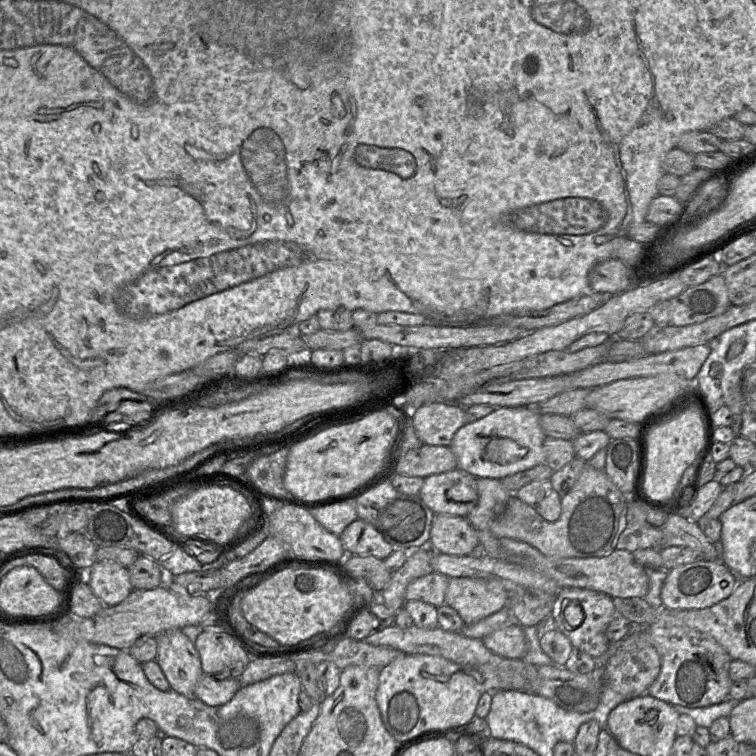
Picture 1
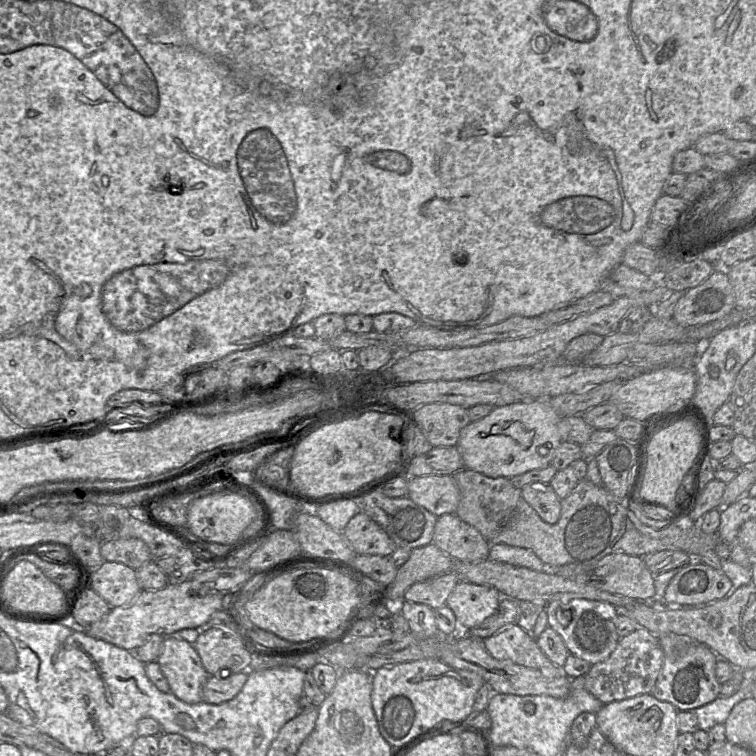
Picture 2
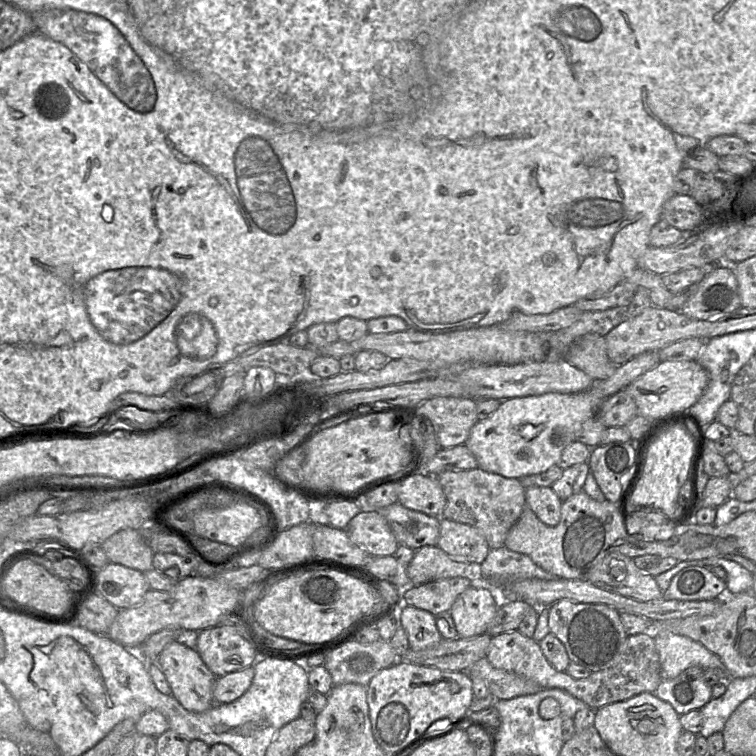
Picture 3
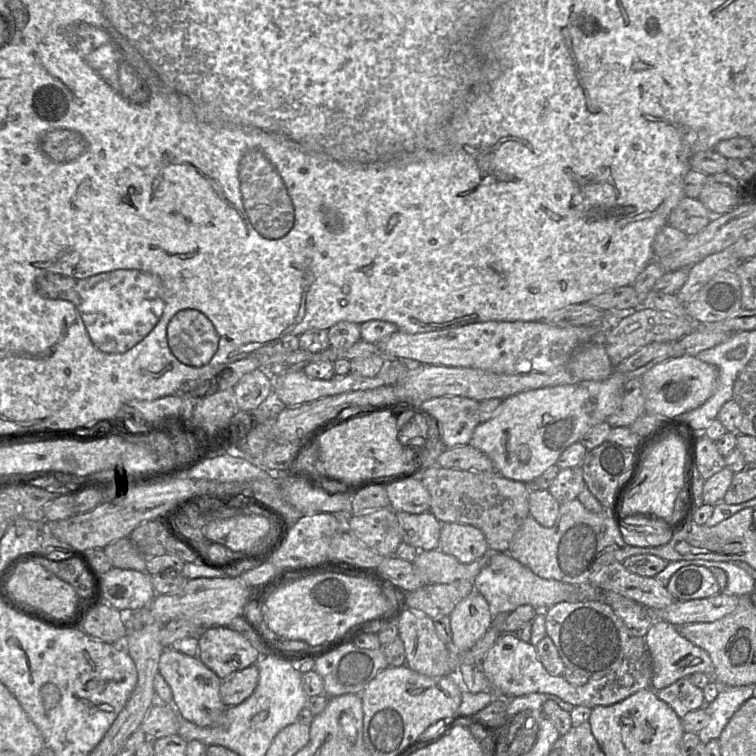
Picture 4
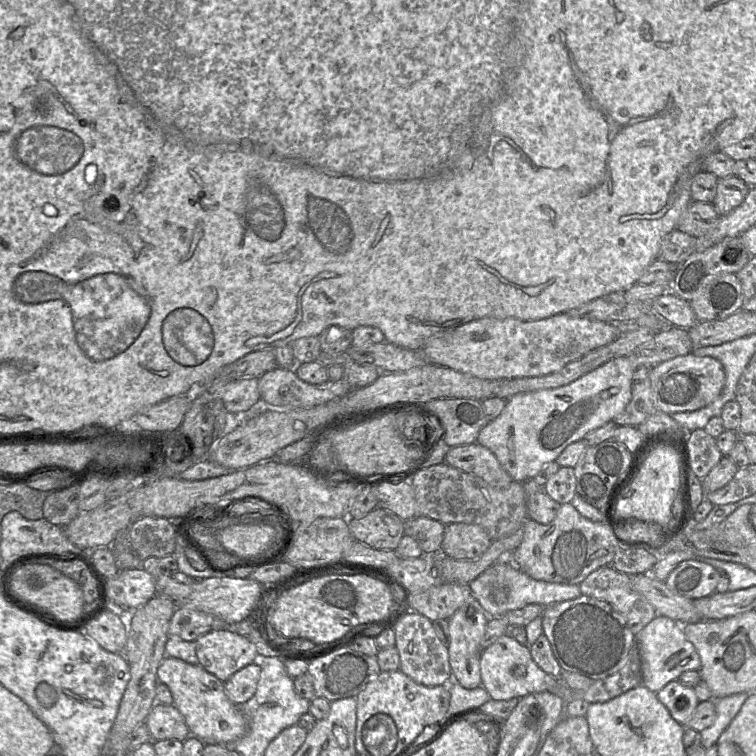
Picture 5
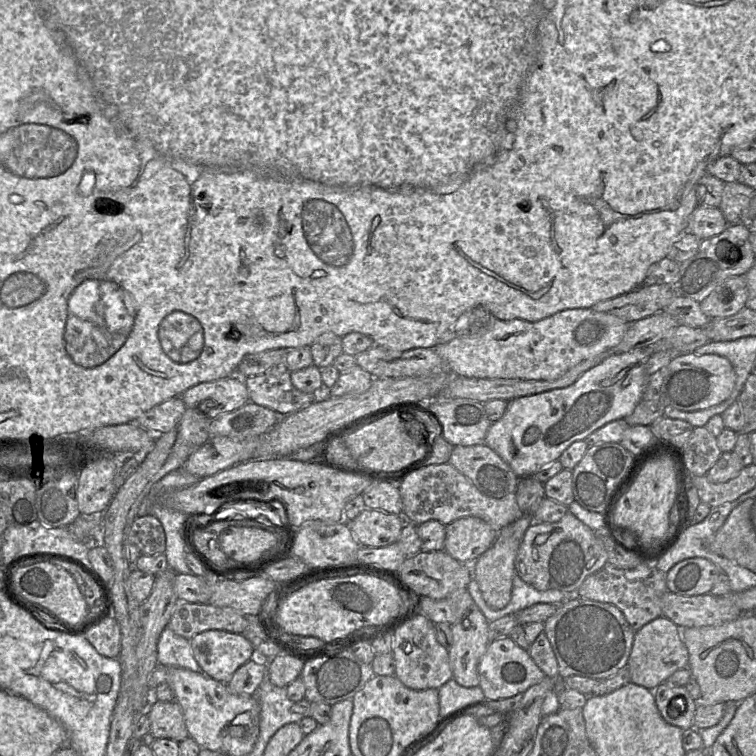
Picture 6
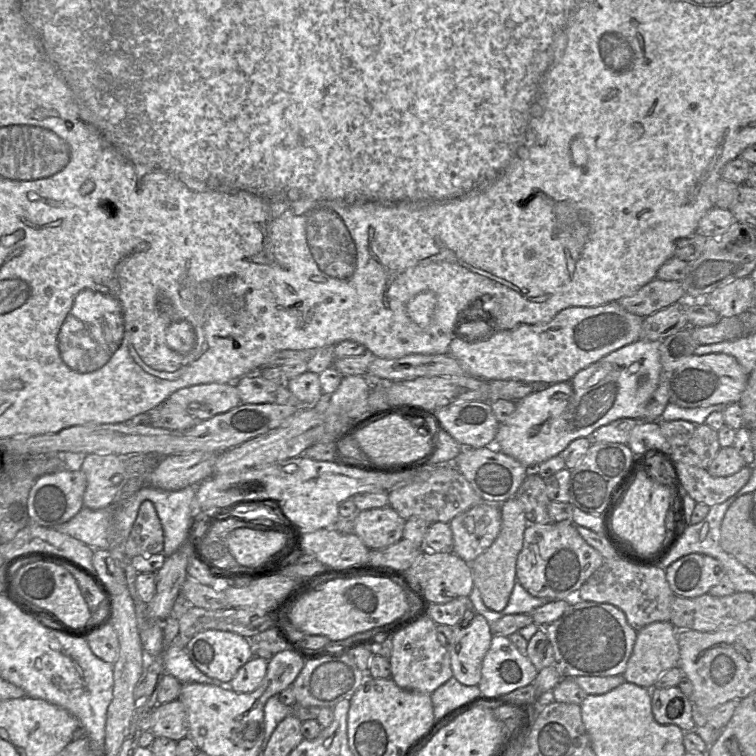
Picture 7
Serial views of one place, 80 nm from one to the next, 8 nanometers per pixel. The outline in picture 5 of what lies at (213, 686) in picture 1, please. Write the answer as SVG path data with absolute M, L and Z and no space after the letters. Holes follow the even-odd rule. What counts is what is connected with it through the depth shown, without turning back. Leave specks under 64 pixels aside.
M251 663L224 682L227 697L235 705L247 702L256 692L261 675L259 663Z

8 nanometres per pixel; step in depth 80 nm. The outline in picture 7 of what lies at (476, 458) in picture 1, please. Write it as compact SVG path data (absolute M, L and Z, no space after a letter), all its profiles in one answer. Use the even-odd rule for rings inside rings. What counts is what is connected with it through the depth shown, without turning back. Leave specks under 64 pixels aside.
M638 339L607 354L598 361L580 370L570 380L550 385L542 385L541 388L537 389L533 393L527 395L526 397L516 402L516 409L512 413L512 415L505 422L500 423L494 440L494 446L503 453L515 458L528 469L532 470L544 461L559 455L573 440L577 438L587 438L587 436L589 436L593 431L595 431L601 426L611 423L612 421L615 421L620 418L631 418L638 421L643 421L644 408L646 407L648 400L650 399L654 391L657 389L659 384L659 377L661 373L661 361L659 350L660 342L661 341L648 341Z

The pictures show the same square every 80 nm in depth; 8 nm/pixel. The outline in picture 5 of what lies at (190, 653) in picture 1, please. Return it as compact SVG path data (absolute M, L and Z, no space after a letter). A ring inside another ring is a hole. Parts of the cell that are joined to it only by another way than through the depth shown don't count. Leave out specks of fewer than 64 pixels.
M165 656L158 667L157 680L170 689L173 705L184 717L191 736L201 739L205 744L227 745L247 733L247 720L239 706L227 697L224 682L201 666Z

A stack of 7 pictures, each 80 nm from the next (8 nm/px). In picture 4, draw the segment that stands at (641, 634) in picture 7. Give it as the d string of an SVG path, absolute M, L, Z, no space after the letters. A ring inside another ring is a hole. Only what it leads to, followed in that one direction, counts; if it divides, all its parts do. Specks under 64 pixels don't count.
M655 620L649 627L644 639L652 659L650 688L654 691L666 688L677 680L698 672L704 673L714 680L714 666L706 651L688 641L671 623Z

